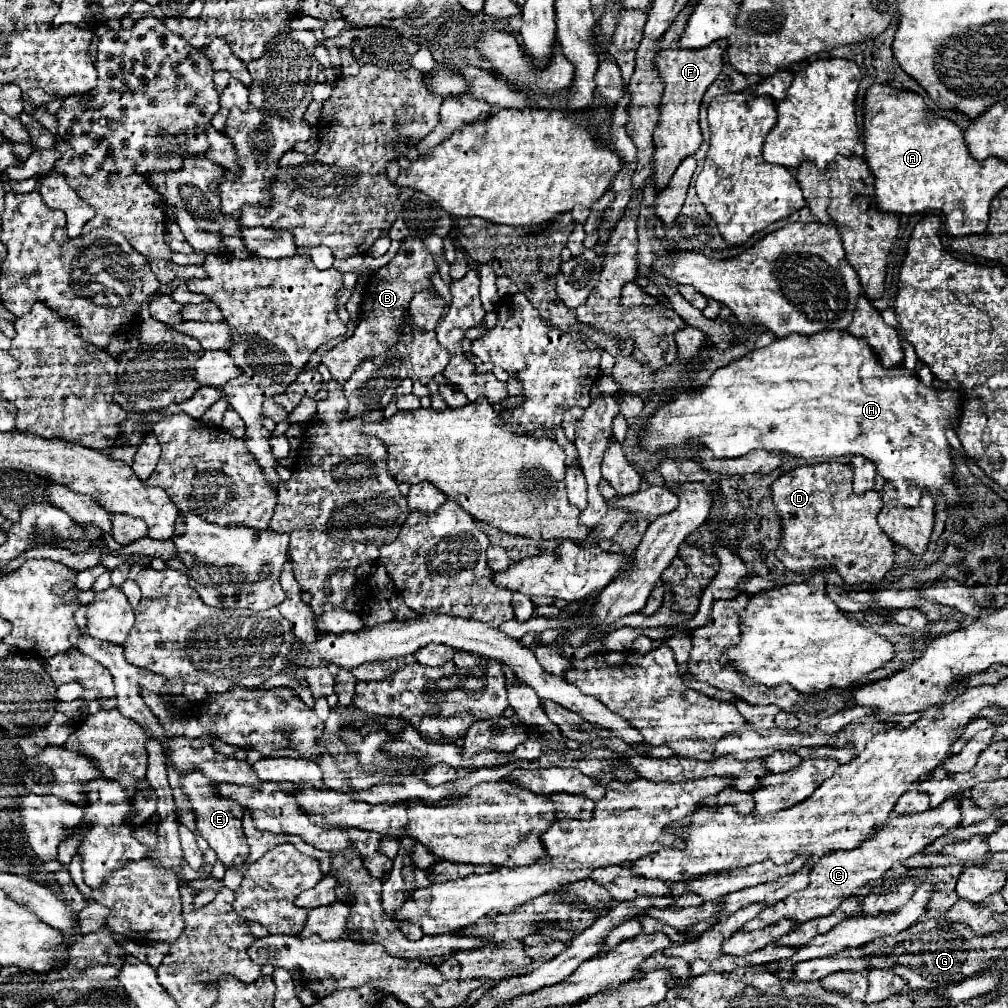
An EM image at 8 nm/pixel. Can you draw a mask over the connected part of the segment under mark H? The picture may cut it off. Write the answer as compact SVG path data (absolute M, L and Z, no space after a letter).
M824 331L824 333L816 333L816 335L800 335L800 333L790 333L786 337L776 339L772 345L762 347L758 351L748 353L746 357L740 357L736 361L730 361L726 367L720 367L700 389L696 391L680 391L680 395L670 401L664 403L662 407L658 407L648 423L644 425L644 431L640 433L640 445L648 451L648 453L662 453L670 447L690 447L692 443L704 445L710 451L714 451L716 459L734 459L734 457L742 457L754 449L764 449L764 451L782 451L788 455L794 455L798 459L804 459L804 463L818 463L818 461L832 461L836 457L842 455L862 455L866 459L870 459L876 465L878 475L882 475L888 483L892 483L896 487L898 493L898 501L904 503L906 507L916 507L922 493L930 491L930 493L942 493L944 499L954 505L960 497L958 487L952 483L952 471L954 471L954 463L950 459L950 447L946 441L946 427L952 425L956 427L958 421L958 413L960 413L960 405L964 399L960 399L960 391L936 391L932 387L926 387L916 375L912 375L908 369L904 367L896 367L896 369L884 369L880 365L880 361L876 359L876 355L872 353L872 349L868 347L866 339L854 337L848 331Z

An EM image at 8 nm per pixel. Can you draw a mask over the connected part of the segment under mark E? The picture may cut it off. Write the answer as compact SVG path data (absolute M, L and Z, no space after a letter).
M190 771L190 773L182 775L182 789L188 795L190 807L196 811L196 827L198 827L198 831L208 841L210 849L216 851L218 861L226 869L232 869L232 867L236 867L234 859L238 855L244 859L244 863L246 863L246 859L250 855L250 847L246 843L246 835L244 835L244 829L242 829L244 811L242 811L242 807L236 801L222 799L222 797L214 795L212 787L214 787L212 781L208 781L206 775L200 775L200 771Z

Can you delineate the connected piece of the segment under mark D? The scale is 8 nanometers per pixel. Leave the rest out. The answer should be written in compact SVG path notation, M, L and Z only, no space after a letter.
M818 463L818 465L796 467L790 473L780 475L770 485L776 513L782 521L782 539L776 547L776 557L784 563L788 571L811 573L819 568L819 561L826 561L830 567L834 567L836 573L840 573L846 585L858 585L858 583L876 585L888 573L894 561L894 543L876 523L876 517L882 509L880 497L876 491L866 491L864 495L856 495L852 482L853 471L850 465Z

